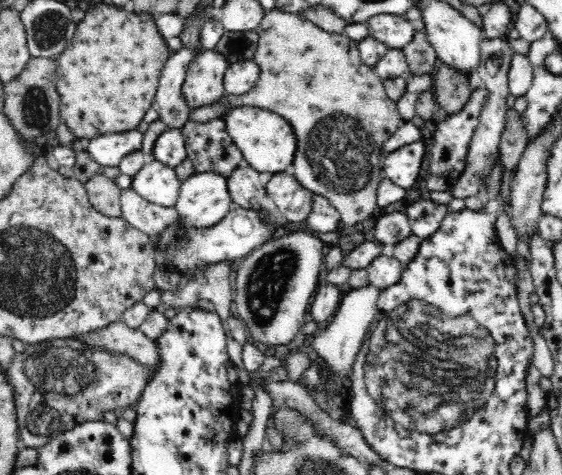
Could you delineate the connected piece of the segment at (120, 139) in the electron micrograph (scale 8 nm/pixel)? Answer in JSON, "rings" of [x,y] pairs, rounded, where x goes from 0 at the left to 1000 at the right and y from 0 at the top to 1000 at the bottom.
{"rings":[[[242,269],[215,280],[169,286],[157,299],[155,320],[181,354],[212,349],[217,333],[253,314],[254,280]]]}

